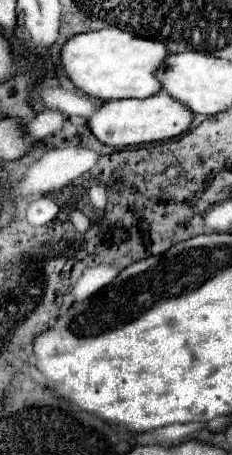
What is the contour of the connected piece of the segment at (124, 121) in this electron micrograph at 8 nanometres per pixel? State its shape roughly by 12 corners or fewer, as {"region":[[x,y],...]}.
{"region":[[166,92],[104,102],[88,120],[124,148],[176,138],[194,112]]}

